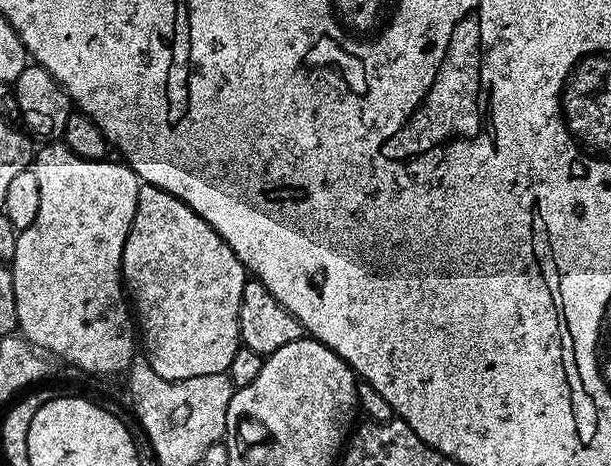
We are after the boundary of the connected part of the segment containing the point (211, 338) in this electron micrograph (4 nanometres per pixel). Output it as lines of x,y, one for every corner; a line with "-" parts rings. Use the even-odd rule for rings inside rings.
140,185
137,212
123,249
123,281
129,291
134,313
137,315
137,330
141,335
142,353
145,355
147,363
153,368
153,372
157,372
157,376
170,382
176,382
177,380
189,380
193,376
222,374
229,368
229,364
233,360
233,352
237,352
241,345
239,341
239,305
241,304
241,292
248,280
247,270
241,264
241,260
237,260
233,248
229,248
229,244
225,244
225,240
221,240
218,232
205,219
197,216
197,212
189,209
177,196
156,186

